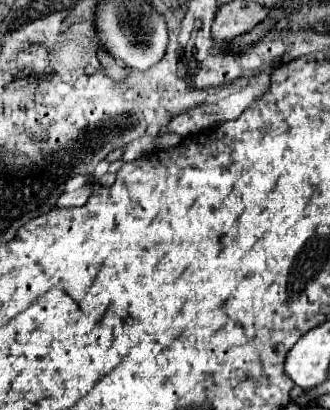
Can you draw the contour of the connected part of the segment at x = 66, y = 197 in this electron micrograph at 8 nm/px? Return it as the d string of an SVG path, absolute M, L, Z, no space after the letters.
M86 183L84 187L80 187L72 193L64 191L60 195L60 199L56 201L56 207L82 207L90 199L90 195L96 191L96 187L98 187L98 183Z

